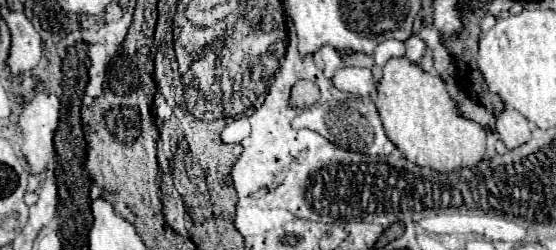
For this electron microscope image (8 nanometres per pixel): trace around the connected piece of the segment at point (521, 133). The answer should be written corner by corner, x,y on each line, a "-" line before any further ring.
508,109
498,115
496,129
500,133
500,141
506,145
506,149
516,149
524,145
530,139
530,127
528,121
514,109

